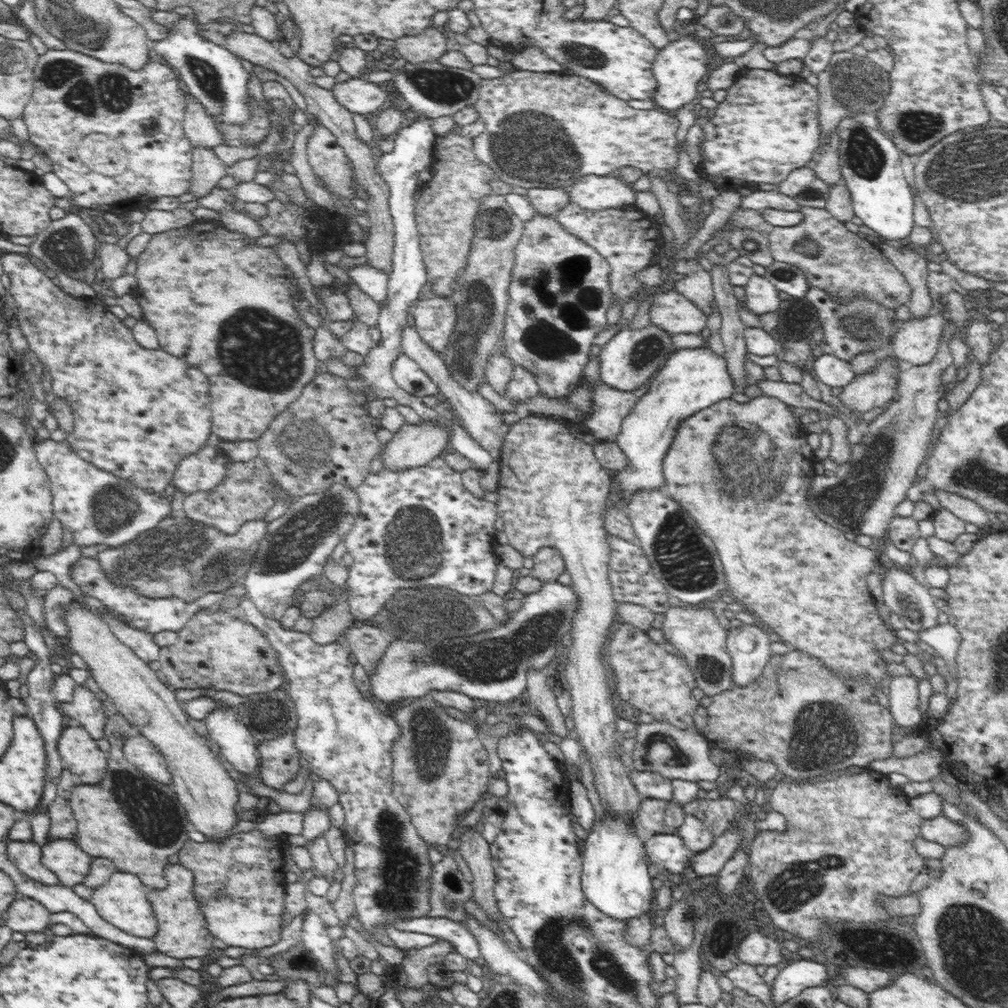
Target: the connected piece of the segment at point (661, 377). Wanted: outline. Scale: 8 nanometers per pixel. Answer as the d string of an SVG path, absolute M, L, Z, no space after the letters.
M709 347L676 348L674 354L668 356L666 363L659 368L658 373L653 375L648 382L647 391L634 404L632 412L622 421L621 432L614 441L622 449L624 457L628 459L628 468L616 470L617 475L615 477L620 490L631 495L628 500L640 489L660 489L665 485L662 461L665 459L666 452L669 451L669 446L676 436L681 420L692 416L703 408L711 407L712 404L718 401L730 399L730 396L736 391L734 379L729 373L725 358L717 356Z

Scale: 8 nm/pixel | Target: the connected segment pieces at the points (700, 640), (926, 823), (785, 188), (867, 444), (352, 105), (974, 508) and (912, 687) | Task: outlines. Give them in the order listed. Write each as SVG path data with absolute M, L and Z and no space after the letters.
M709 605L670 607L664 613L662 634L674 648L678 648L688 668L695 676L695 682L705 696L714 697L728 692L732 684L732 659L727 651L727 630L724 629Z
M944 815L937 816L930 820L923 819L920 828L921 838L938 843L945 848L966 843L971 836L964 825L946 819Z
M806 166L793 170L777 187L782 194L794 198L799 206L824 209L831 186L816 177L811 166Z
M951 320L950 323L945 321L938 335L935 358L920 368L908 368L899 372L896 396L882 413L876 415L876 418L865 426L861 443L852 444L850 460L839 464L838 470L831 476L818 475L813 483L809 484L810 505L813 506L813 512L818 518L843 533L850 531L856 535L866 534L866 536L886 538L889 522L895 517L894 509L907 500L907 490L916 482L916 470L924 458L927 458L926 448L932 440L932 428L943 408L944 393L948 390L941 378L946 369L953 364L953 356L947 344L952 335L960 338L953 321Z
M352 77L345 82L335 83L331 88L337 101L351 113L371 116L371 113L380 110L388 100L386 90L381 85L364 81L360 77Z
M935 490L933 494L935 494L938 501L940 501L940 506L943 509L954 513L964 522L971 522L979 528L989 526L990 521L986 515L986 510L976 502L956 493L949 493L942 490Z
M893 676L888 688L892 723L898 727L918 728L923 720L919 710L918 680Z

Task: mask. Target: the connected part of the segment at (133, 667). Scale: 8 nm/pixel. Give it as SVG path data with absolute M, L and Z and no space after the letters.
M72 600L68 606L64 606L64 621L68 625L67 639L70 642L74 654L78 654L87 664L87 670L97 682L99 688L108 695L115 705L117 712L124 716L135 728L140 729L142 734L150 743L161 752L166 760L168 771L172 776L171 784L176 791L179 803L186 811L188 820L196 828L196 831L206 835L208 840L220 842L231 836L231 831L238 824L238 814L234 806L238 804L238 793L241 790L237 780L232 779L225 766L220 762L214 752L190 726L189 716L178 706L175 692L171 692L167 685L162 683L155 671L148 663L139 659L130 647L124 645L110 631L110 626L104 620L86 606Z

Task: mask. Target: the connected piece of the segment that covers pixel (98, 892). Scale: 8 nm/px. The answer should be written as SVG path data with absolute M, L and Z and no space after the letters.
M116 871L106 884L94 889L91 902L97 913L112 926L132 936L153 939L158 930L158 923L151 902L142 889L143 885L138 876L129 872Z

